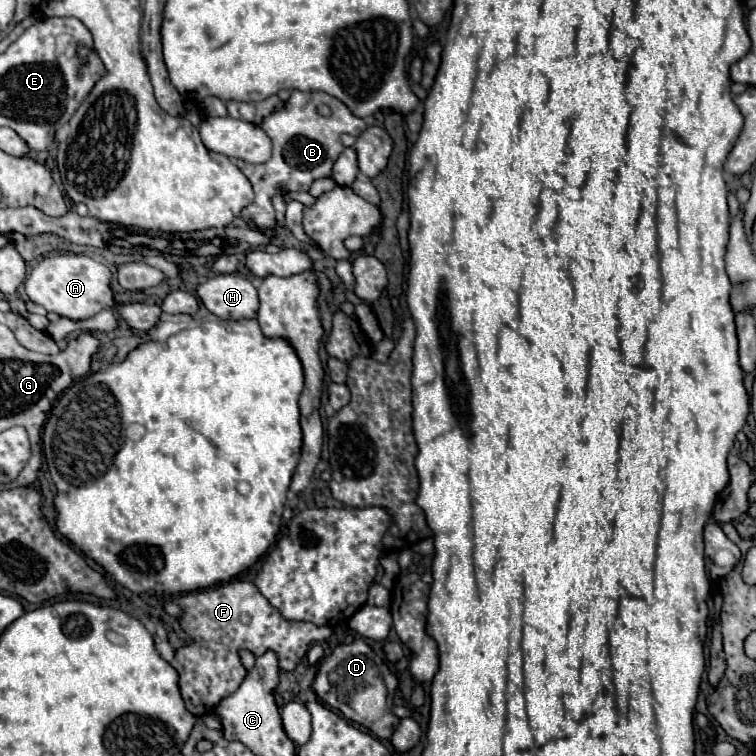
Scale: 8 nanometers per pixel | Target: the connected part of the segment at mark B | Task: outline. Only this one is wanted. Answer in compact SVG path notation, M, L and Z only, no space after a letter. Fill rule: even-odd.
M293 90L291 98L285 102L281 110L267 116L261 124L261 128L267 132L267 136L273 142L273 156L265 164L247 164L237 162L239 170L251 180L255 190L255 200L241 210L241 216L249 222L253 222L259 230L273 230L277 226L275 210L271 204L271 196L275 188L283 182L285 188L293 190L309 190L311 184L319 178L329 178L333 170L333 162L343 152L343 144L339 140L341 134L361 134L367 124L361 118L355 118L351 110L337 98L325 94L325 92L301 92ZM327 104L331 108L331 116L325 118L317 114L317 106Z

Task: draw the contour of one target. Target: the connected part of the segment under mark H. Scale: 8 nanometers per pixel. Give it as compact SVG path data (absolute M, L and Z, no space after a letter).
M217 274L197 286L205 308L223 320L255 318L259 310L257 288L239 274Z

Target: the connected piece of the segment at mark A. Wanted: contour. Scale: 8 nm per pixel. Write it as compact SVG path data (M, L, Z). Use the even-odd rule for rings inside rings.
M57 254L43 258L31 270L25 280L25 292L47 312L55 312L71 320L87 320L99 314L103 308L113 306L113 292L109 284L111 272L103 262L97 262L85 254Z

